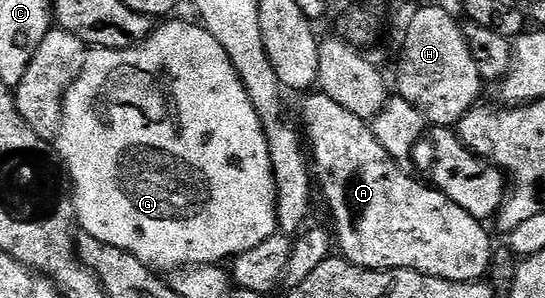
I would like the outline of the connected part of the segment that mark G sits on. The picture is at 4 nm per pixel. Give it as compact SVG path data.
M173 18L168 22L162 23L165 24L162 28L161 25L154 27L150 36L147 37L143 43L134 46L134 48L94 47L92 51L86 55L83 70L78 74L77 81L69 87L65 95L63 114L61 115L61 132L55 141L55 147L57 151L61 153L61 159L64 160L65 167L69 170L71 195L73 197L73 205L77 211L76 223L79 225L80 231L91 234L91 238L99 238L99 242L107 242L111 246L119 246L119 250L127 250L131 254L135 254L135 258L139 258L139 262L143 262L148 268L154 270L162 270L161 268L176 270L195 264L221 264L222 262L229 262L232 261L234 256L251 250L251 246L259 246L259 242L264 242L266 238L271 238L273 233L278 231L275 178L273 177L273 167L271 166L271 154L267 146L265 131L259 122L259 114L255 114L255 106L251 106L251 98L247 94L247 90L243 86L243 82L239 78L235 66L231 66L231 58L227 58L227 50L223 50L223 46L219 46L219 42L215 42L213 35L200 23L194 22L194 24L188 24L185 20L177 19L178 18Z

